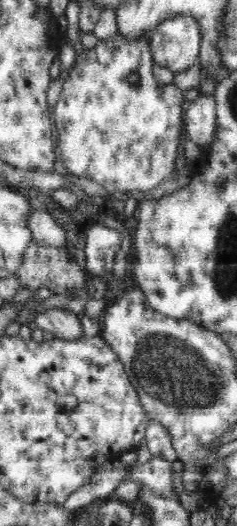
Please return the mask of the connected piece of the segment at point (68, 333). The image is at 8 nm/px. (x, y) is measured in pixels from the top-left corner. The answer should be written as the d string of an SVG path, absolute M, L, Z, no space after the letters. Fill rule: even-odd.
M49 306L45 311L39 312L34 323L41 329L50 331L54 338L75 340L84 336L78 316L58 307Z

